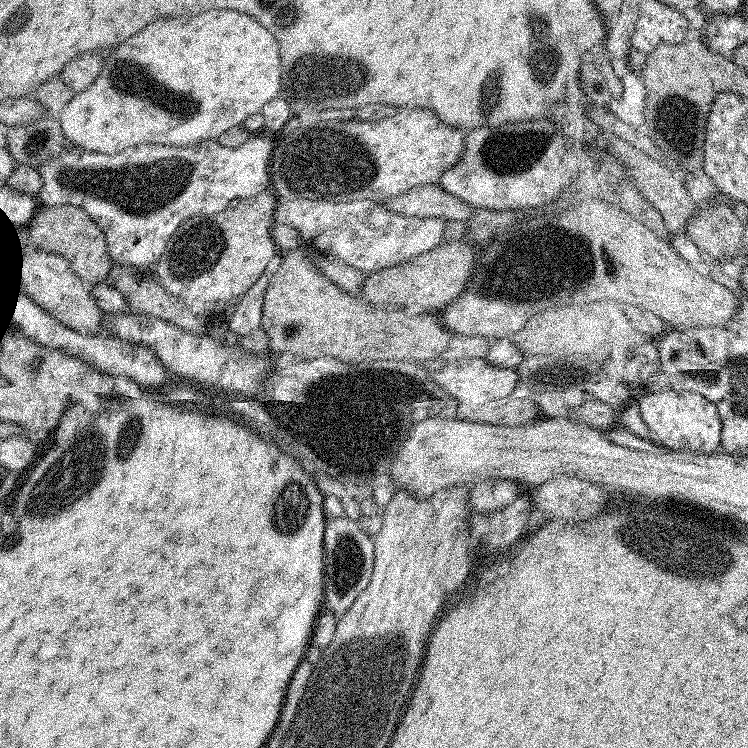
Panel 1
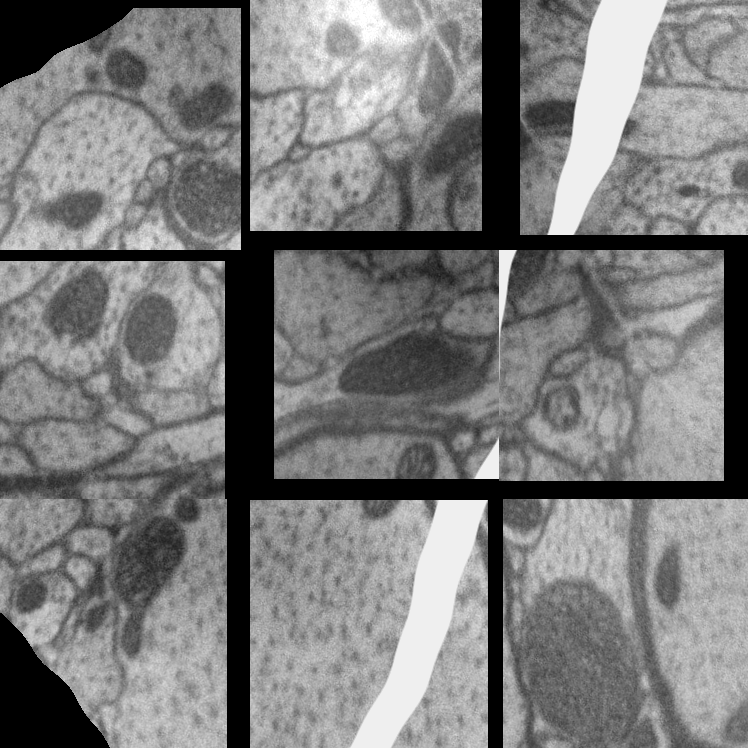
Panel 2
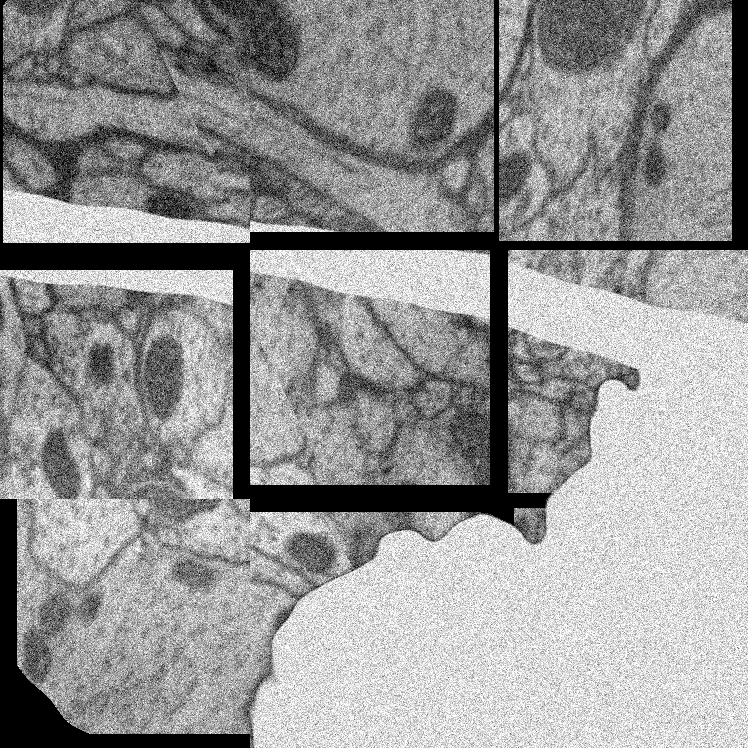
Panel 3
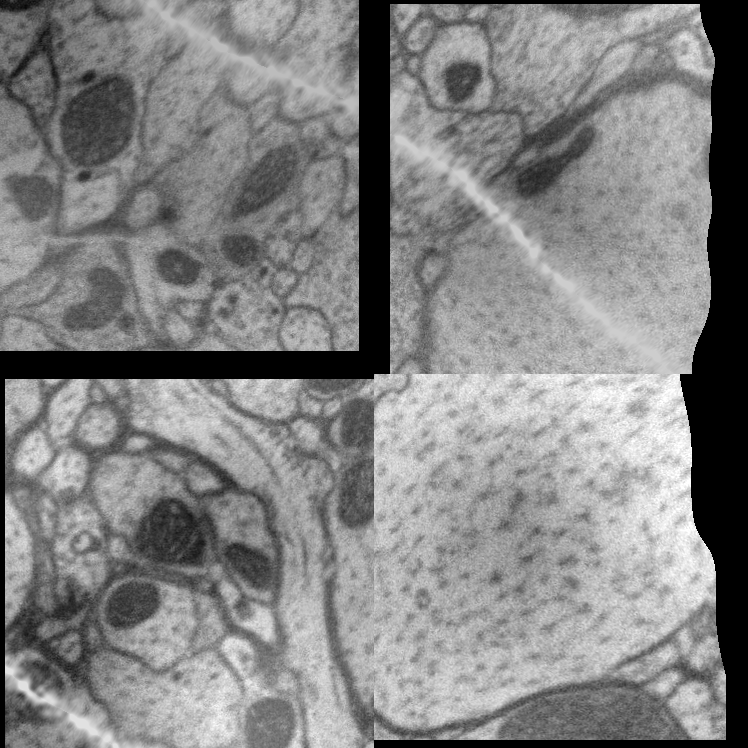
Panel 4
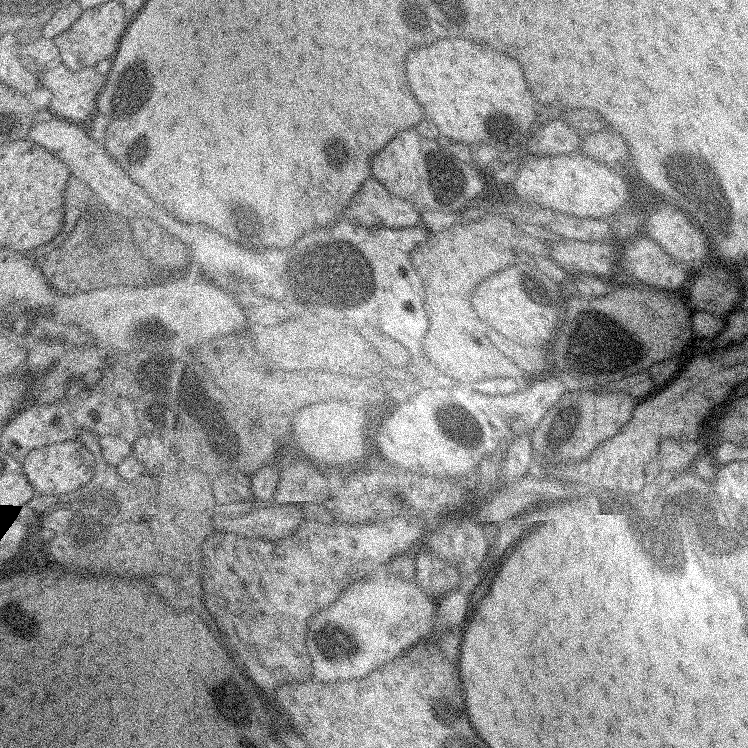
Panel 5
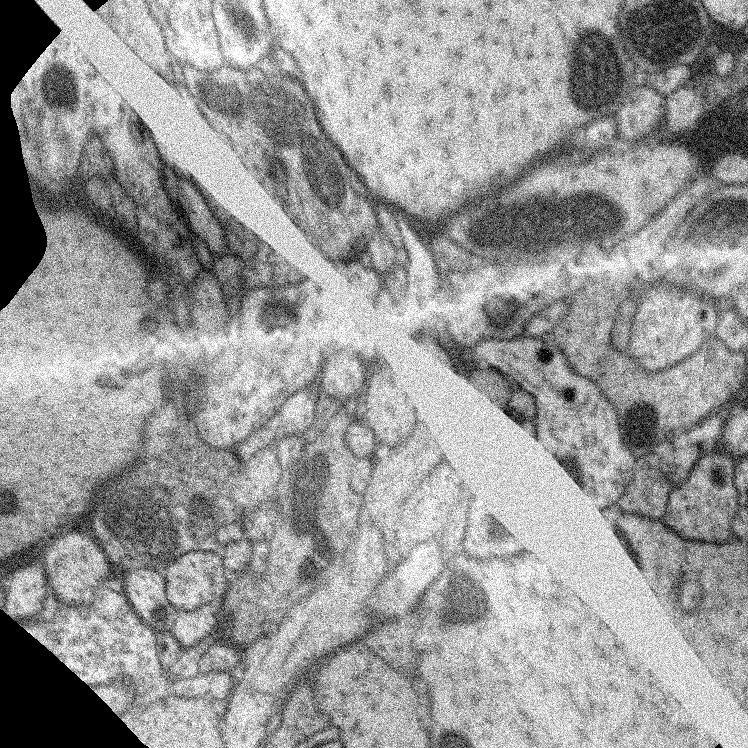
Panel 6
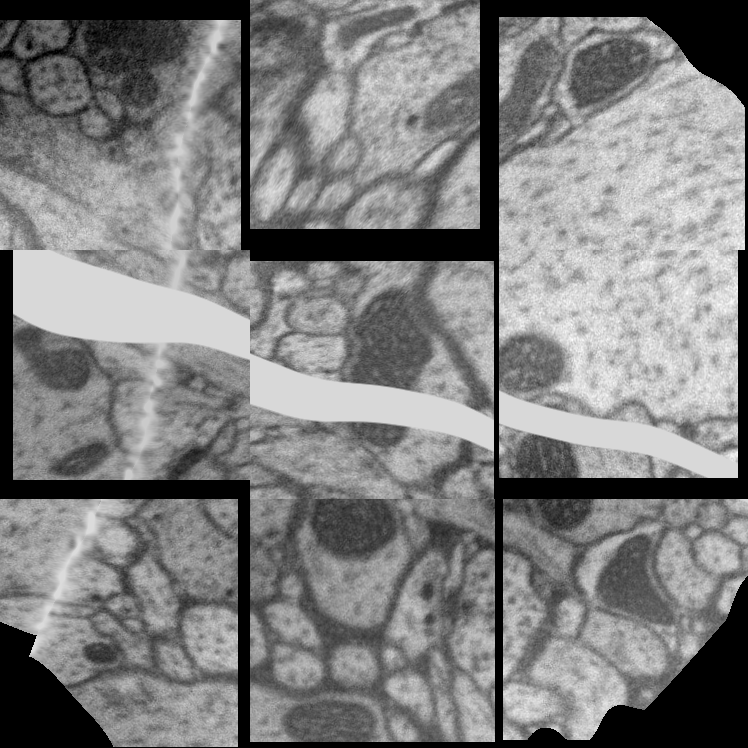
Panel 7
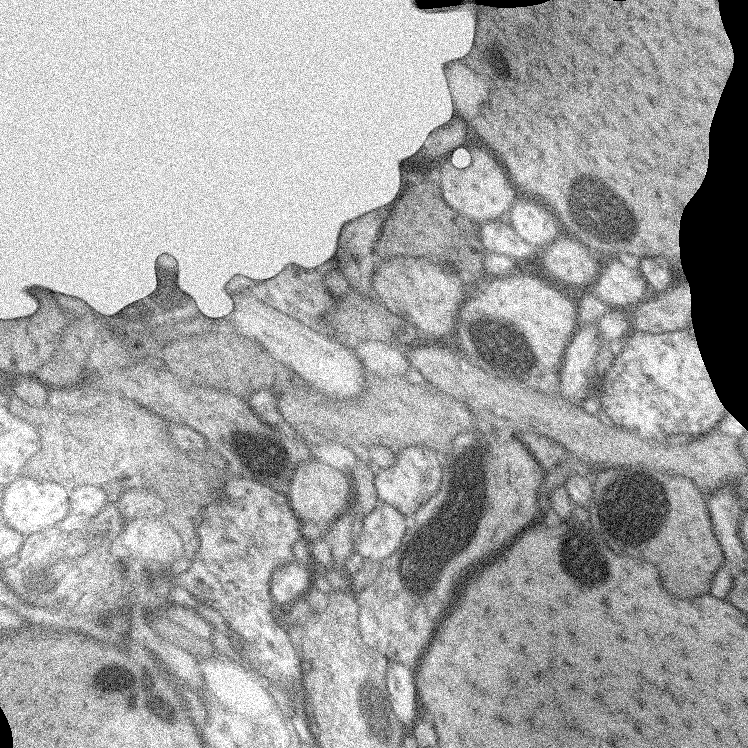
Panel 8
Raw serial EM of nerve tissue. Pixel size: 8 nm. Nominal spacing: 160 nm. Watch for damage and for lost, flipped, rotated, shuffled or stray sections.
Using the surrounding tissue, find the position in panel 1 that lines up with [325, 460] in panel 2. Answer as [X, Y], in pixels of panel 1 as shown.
[210, 463]

